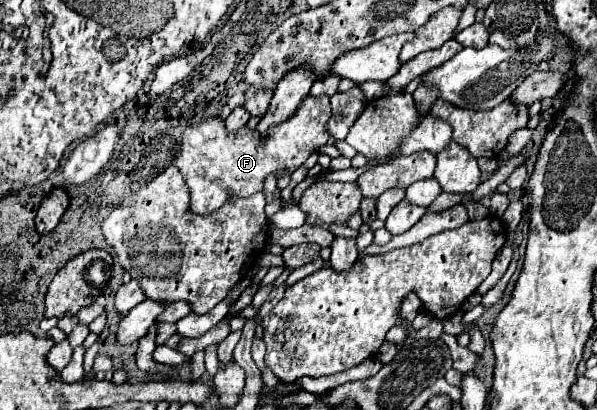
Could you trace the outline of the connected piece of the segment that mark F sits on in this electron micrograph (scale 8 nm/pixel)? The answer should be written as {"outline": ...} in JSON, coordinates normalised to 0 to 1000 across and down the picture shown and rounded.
{"outline":[[[514,232],[501,251],[497,271],[484,290],[454,310],[444,334],[414,305],[397,324],[384,324],[370,285],[353,285],[333,305],[313,310],[303,334],[303,373],[290,388],[290,402],[303,417],[317,456],[317,515],[347,524],[363,515],[387,480],[417,480],[441,461],[441,441],[454,422],[471,422],[464,432],[464,456],[477,461],[491,417],[504,407],[504,398],[528,368],[528,359],[551,349],[551,329],[544,320],[551,280],[554,256],[548,232]]]}

